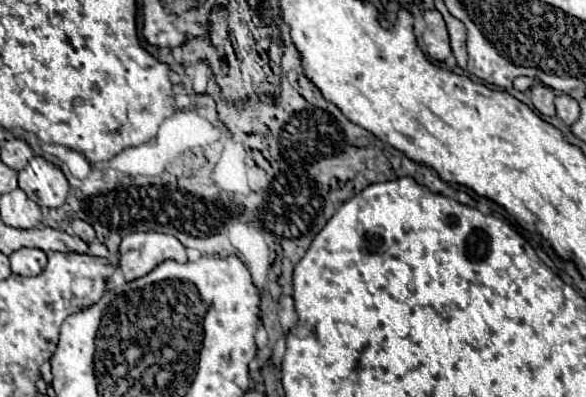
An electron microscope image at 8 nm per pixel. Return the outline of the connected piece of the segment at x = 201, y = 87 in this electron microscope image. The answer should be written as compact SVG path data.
M198 60L190 70L192 70L192 86L194 86L194 90L198 92L198 94L202 94L202 92L206 92L206 82L208 82L208 74L210 74L210 70L208 70L208 60Z

